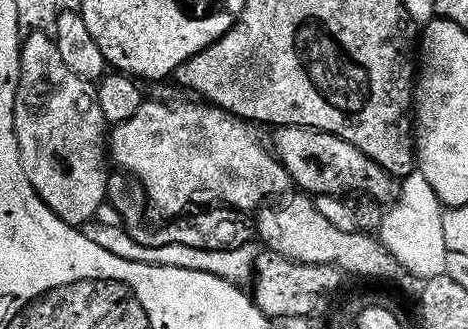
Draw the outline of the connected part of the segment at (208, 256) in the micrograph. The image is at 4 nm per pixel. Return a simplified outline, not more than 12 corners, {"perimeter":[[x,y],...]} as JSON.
{"perimeter":[[84,223],[93,245],[134,263],[252,282],[254,246],[148,245],[111,223]]}

